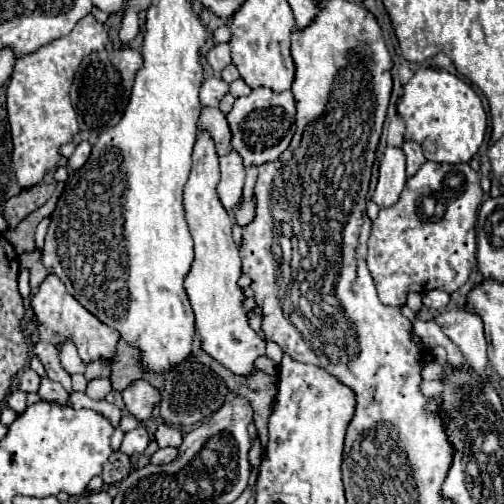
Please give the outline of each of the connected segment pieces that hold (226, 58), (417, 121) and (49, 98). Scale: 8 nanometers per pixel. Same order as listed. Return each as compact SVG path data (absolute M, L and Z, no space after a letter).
M215 44L207 54L205 54L207 62L211 64L211 68L215 72L221 72L225 66L231 64L231 48L229 44Z
M419 68L403 86L397 112L407 124L405 140L421 144L425 158L439 164L469 162L485 140L487 114L483 110L481 98L469 84L445 70Z
M87 14L67 36L57 38L15 62L7 86L7 116L13 138L13 166L21 188L31 188L41 182L45 172L57 166L61 158L59 146L71 142L79 132L77 114L69 100L69 88L81 60L91 52L103 50L107 42L109 36L105 26Z

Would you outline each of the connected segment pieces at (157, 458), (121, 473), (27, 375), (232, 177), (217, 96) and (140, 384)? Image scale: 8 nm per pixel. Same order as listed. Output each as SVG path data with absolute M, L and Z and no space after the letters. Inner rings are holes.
M159 448L153 458L151 458L151 464L167 464L167 462L173 462L177 458L179 450L177 448Z
M113 452L113 454L109 456L109 460L105 462L105 466L103 466L101 478L103 478L103 482L105 482L107 486L111 486L111 484L117 486L123 478L129 476L129 472L131 472L129 456L127 456L127 454L121 454L121 452Z
M29 366L23 370L21 374L21 380L19 380L19 390L23 392L37 392L39 388L39 376L37 372L33 372Z
M227 154L225 158L219 158L221 162L221 180L217 184L217 196L223 204L223 208L229 212L233 210L241 198L243 198L243 180L245 180L245 168L241 166L241 158L237 154Z
M207 78L201 86L201 92L199 92L199 100L201 100L201 106L217 106L219 100L229 92L229 84L223 82L221 78Z
M145 380L133 382L129 388L121 392L121 396L127 410L139 420L147 420L153 412L153 406L161 400L159 390L149 386Z

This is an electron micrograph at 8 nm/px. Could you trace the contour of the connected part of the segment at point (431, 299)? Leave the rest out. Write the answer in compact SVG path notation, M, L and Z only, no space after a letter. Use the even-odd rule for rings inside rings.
M427 290L427 292L423 294L423 306L429 308L429 310L439 310L439 308L447 306L449 298L451 298L451 296L449 296L445 290Z

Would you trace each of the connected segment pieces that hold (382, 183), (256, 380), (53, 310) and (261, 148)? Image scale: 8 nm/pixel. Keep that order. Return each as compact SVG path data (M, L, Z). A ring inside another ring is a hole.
M387 146L379 162L379 182L373 194L373 202L381 208L395 204L405 182L405 154L401 148Z
M197 350L193 354L191 360L201 360L203 364L211 366L223 380L225 384L229 386L229 390L233 394L239 394L239 396L245 396L249 398L255 414L253 414L253 422L257 426L257 432L259 432L259 440L261 440L261 450L263 450L263 456L265 456L265 448L267 448L267 442L269 442L269 430L267 430L267 422L269 422L269 416L273 412L273 400L277 396L277 376L269 376L269 374L261 374L261 372L255 372L251 376L245 376L245 378L237 378L235 374L229 374L229 370L225 370L221 364L213 362L203 350Z
M53 272L47 274L47 278L41 282L35 296L31 298L31 306L33 306L35 316L39 318L39 328L33 334L33 342L47 340L47 342L51 342L59 348L59 344L63 340L73 340L77 344L79 358L83 360L83 364L95 362L99 358L111 358L113 356L115 344L119 340L117 330L105 326L95 316L85 316L85 308L67 292L65 284L59 280L57 274L53 274Z
M255 88L249 96L237 98L231 112L227 114L231 128L231 148L243 158L243 166L261 166L275 162L289 146L295 134L295 100L291 90L275 94L273 90Z

